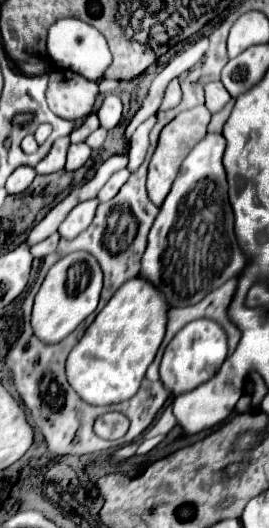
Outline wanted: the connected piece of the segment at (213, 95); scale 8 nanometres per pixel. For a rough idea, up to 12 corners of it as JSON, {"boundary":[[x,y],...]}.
{"boundary":[[221,82],[205,86],[205,106],[219,112],[231,96]]}

